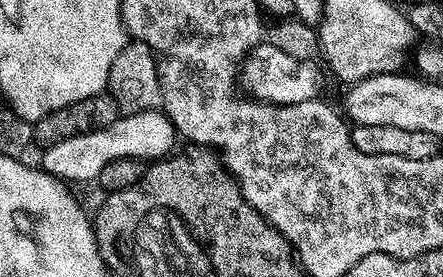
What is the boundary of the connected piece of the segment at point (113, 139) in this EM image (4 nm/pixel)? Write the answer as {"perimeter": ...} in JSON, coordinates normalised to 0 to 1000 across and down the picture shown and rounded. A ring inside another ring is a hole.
{"perimeter":[[[298,401],[262,426],[248,458],[223,466],[194,487],[167,487],[131,516],[106,527],[86,581],[88,606],[106,625],[122,625],[138,650],[214,657],[239,588],[257,574],[300,567],[318,588],[343,588],[368,574],[400,534],[402,477],[379,412],[368,401]],[[354,404],[354,408],[352,408]],[[289,419],[289,422],[287,422]],[[391,534],[391,538],[388,538]]]}

